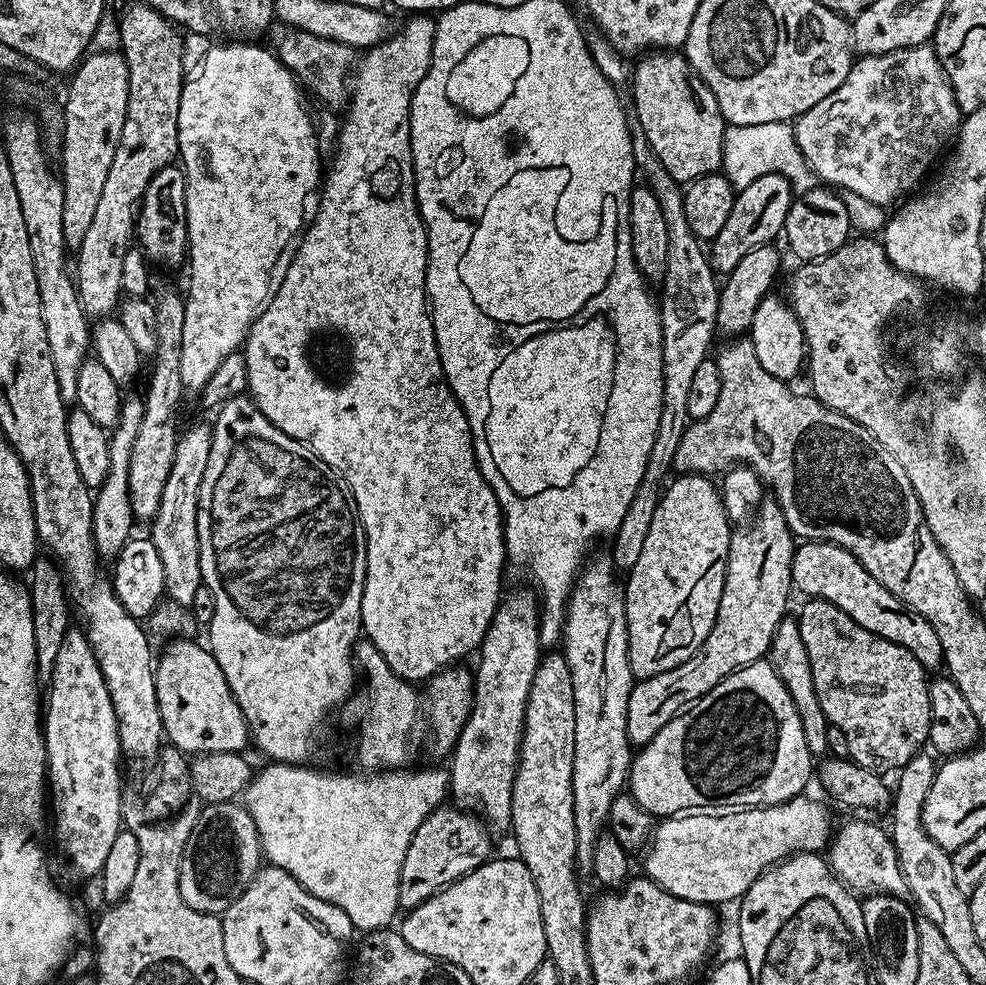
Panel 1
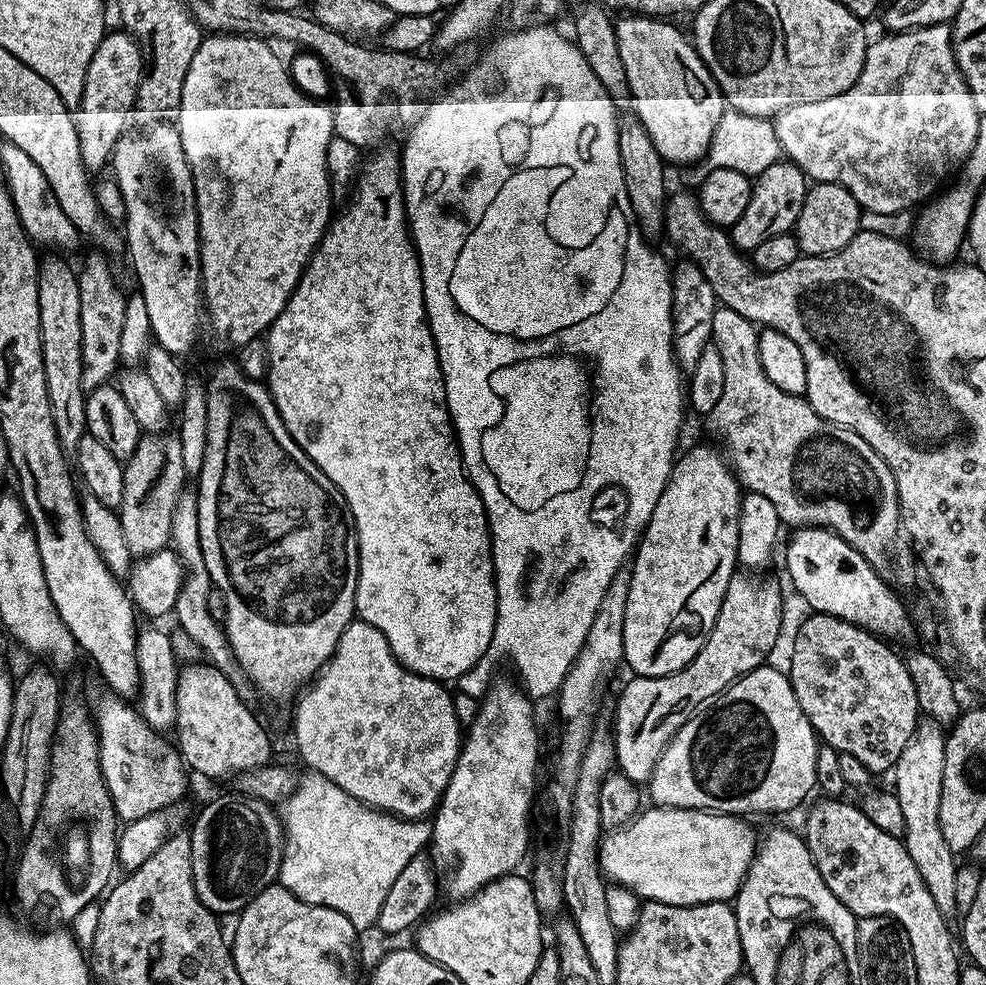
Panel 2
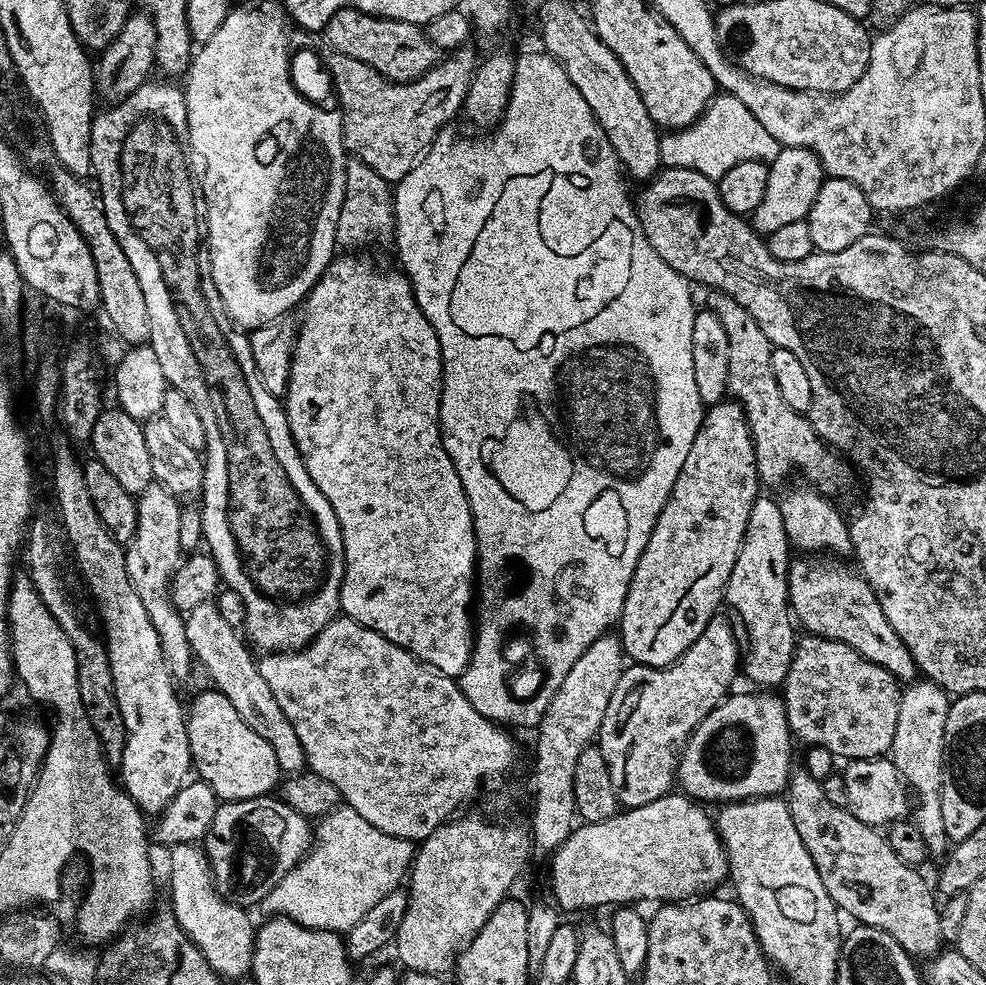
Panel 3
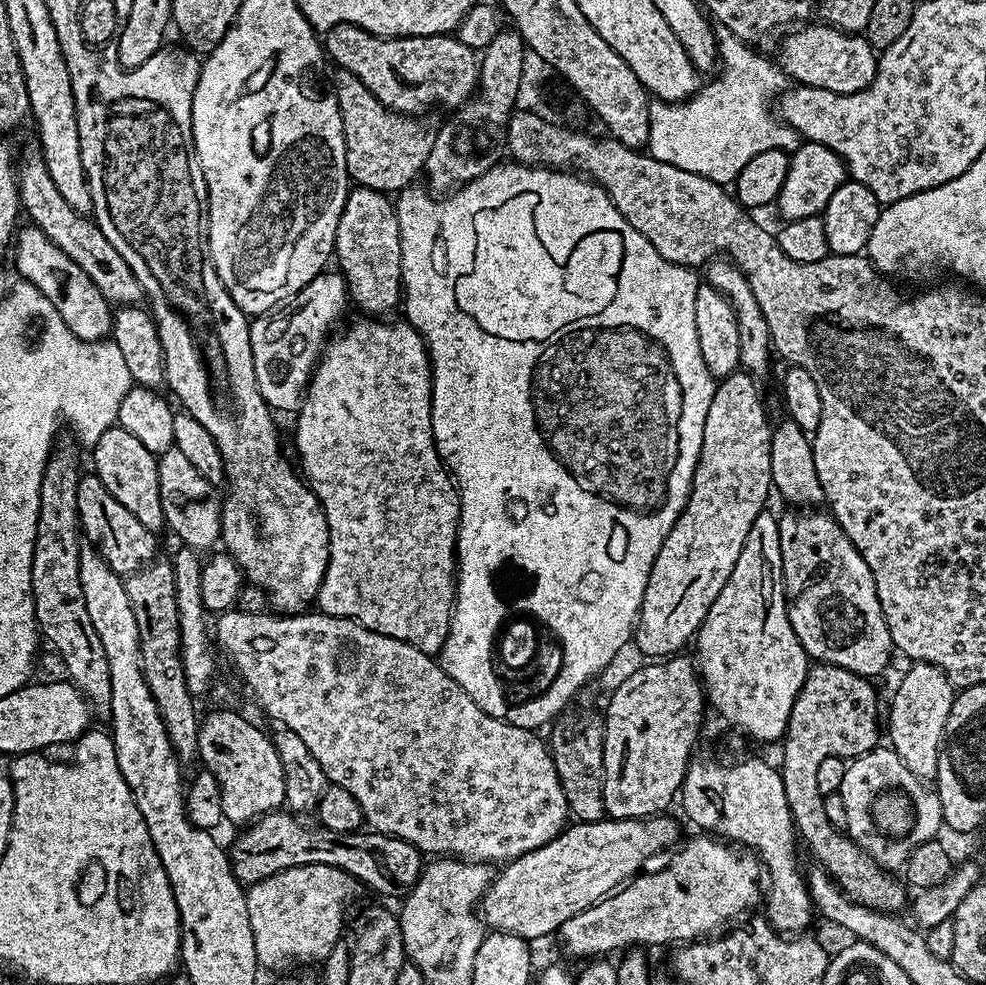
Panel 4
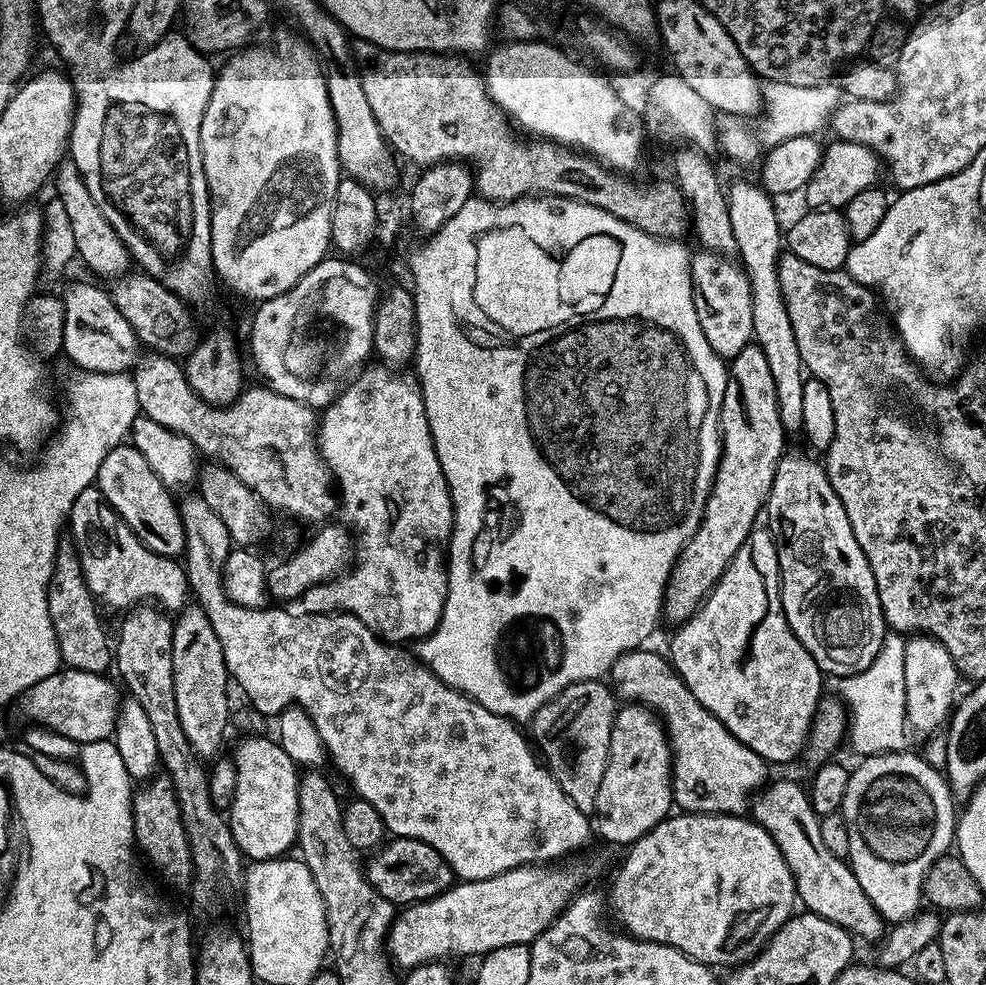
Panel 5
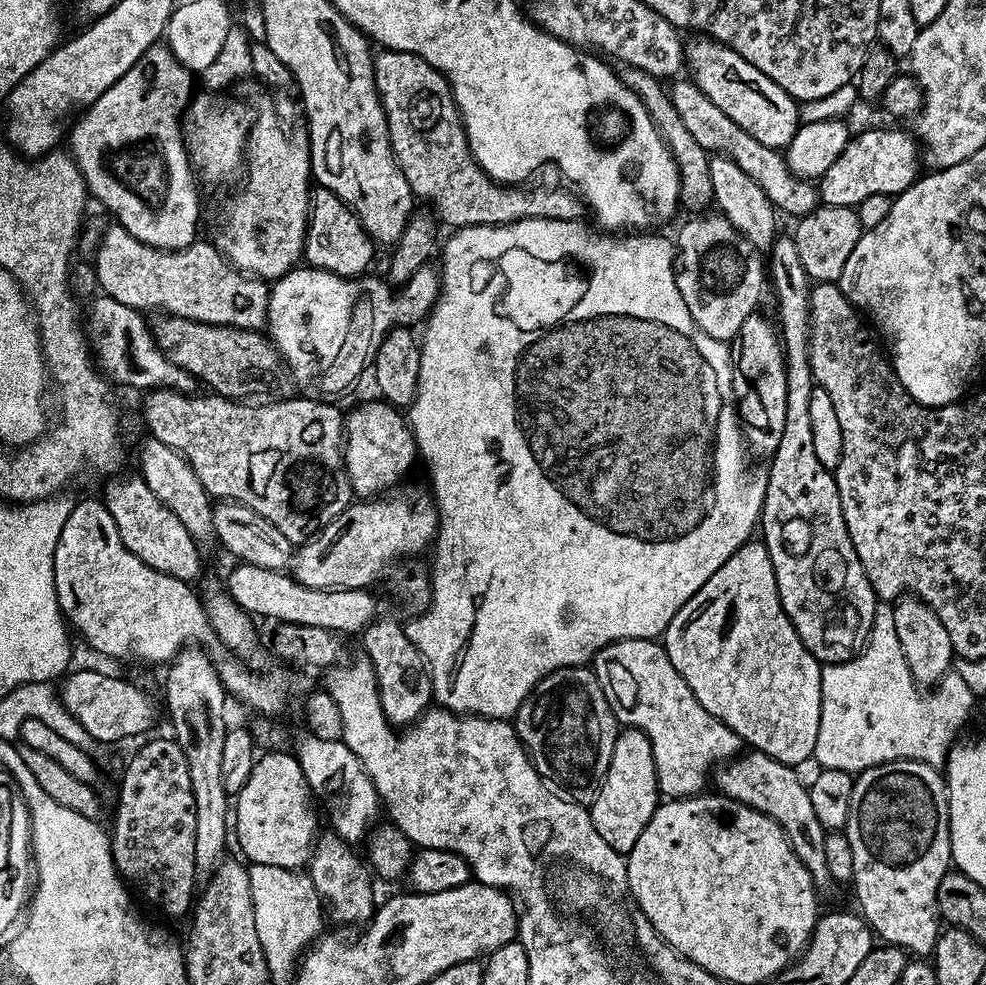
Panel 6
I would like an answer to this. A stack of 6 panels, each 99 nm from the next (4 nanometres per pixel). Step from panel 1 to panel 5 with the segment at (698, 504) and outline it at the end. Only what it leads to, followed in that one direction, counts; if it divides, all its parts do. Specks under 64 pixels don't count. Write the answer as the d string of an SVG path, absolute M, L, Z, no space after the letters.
M756 343L745 346L727 365L728 381L720 406L720 461L716 467L716 477L712 480L712 489L708 492L708 501L704 507L704 518L698 530L686 542L686 546L676 559L676 565L668 575L668 585L664 587L663 619L673 620L679 626L696 613L704 602L705 596L712 591L726 566L738 554L738 546L757 527L756 515L765 511L768 495L774 482L778 462L785 455L784 439L786 433L778 418L778 404L774 394L774 380L770 378L770 366L766 366L766 354Z

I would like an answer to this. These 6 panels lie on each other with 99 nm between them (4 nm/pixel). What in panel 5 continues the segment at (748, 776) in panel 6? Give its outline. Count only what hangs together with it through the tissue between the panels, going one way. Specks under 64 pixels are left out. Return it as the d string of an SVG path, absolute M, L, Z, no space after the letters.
M774 780L765 783L753 796L750 816L772 835L778 850L782 850L782 858L786 858L786 866L790 866L790 874L796 883L799 903L807 911L842 926L853 937L883 941L886 935L885 920L870 898L866 898L866 890L858 886L851 863L826 850L822 842L820 816L803 786L792 780Z

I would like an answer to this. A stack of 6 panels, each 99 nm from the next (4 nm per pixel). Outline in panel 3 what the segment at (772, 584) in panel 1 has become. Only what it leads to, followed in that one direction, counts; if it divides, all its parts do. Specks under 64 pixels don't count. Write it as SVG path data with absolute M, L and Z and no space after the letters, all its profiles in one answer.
M713 616L706 630L698 634L698 638L673 664L665 668L651 668L633 663L625 667L618 678L610 706L606 706L606 718L602 718L598 747L602 758L606 758L606 770L610 770L610 782L614 782L614 794L624 808L646 806L646 802L654 802L654 798L662 798L673 791L676 765L684 751L685 742L702 722L702 718L706 718L706 714L710 714L710 710L717 708L733 691L736 672L738 676L742 668L742 644L736 641L733 621L723 620L722 616Z

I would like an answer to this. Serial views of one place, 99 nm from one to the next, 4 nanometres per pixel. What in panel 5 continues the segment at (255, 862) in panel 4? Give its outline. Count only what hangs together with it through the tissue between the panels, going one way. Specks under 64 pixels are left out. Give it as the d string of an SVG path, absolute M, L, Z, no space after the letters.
M402 836L389 839L383 846L375 849L367 860L368 881L376 887L378 894L382 894L382 898L397 906L433 900L454 883L452 867L446 862L446 858L442 858L442 854L434 850L434 846L426 846L426 842L418 842L414 838Z

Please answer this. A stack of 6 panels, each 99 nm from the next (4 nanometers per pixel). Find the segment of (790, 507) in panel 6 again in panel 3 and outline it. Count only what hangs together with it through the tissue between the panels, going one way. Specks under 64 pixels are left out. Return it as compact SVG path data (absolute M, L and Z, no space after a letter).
M808 554L800 559L804 560L793 559L788 566L788 602L795 623L813 636L846 642L846 646L858 650L866 660L890 670L897 681L915 681L918 669L910 650L906 650L902 638L894 634L894 626L886 622L886 614L882 614L874 590L859 571L855 567L847 568L840 558Z

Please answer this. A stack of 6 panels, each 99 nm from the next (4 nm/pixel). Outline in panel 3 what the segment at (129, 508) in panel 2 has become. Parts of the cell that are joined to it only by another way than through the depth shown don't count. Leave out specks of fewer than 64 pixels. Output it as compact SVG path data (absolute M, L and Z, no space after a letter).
M155 482L148 485L148 487L143 488L142 491L136 496L136 529L134 534L126 542L126 547L124 548L124 557L126 558L126 574L130 574L130 586L134 586L134 594L138 594L138 598L142 598L142 606L146 606L146 614L150 614L150 622L154 622L154 630L158 630L158 642L162 642L162 654L166 658L168 663L168 669L171 670L173 677L177 681L183 682L188 675L191 674L192 668L194 669L194 657L192 651L190 650L190 642L186 638L186 626L184 625L184 616L177 612L175 604L172 603L172 578L176 575L177 568L180 567L182 563L182 551L180 548L181 541L181 523L179 522L181 501L172 493L170 490L166 490L162 485Z

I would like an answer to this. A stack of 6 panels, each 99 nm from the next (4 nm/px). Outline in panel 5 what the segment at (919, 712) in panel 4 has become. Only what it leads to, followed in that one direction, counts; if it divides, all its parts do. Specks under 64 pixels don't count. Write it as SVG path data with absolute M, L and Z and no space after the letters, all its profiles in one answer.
M913 635L904 641L904 677L906 678L906 722L913 737L931 737L947 725L953 711L956 683L962 680L950 658L950 650L932 636Z

